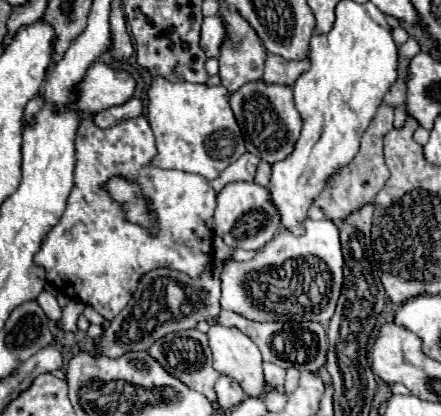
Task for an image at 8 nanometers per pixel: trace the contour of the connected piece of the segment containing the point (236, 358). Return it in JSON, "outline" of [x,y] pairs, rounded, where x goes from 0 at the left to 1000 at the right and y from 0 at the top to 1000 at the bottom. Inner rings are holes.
{"outline":[[[481,784],[472,798],[472,813],[476,813],[476,837],[481,837],[485,885],[494,889],[494,899],[526,904],[549,928],[558,952],[594,957],[603,947],[603,913],[594,894],[594,856],[590,856],[585,832],[540,788],[512,788],[512,784]]]}

